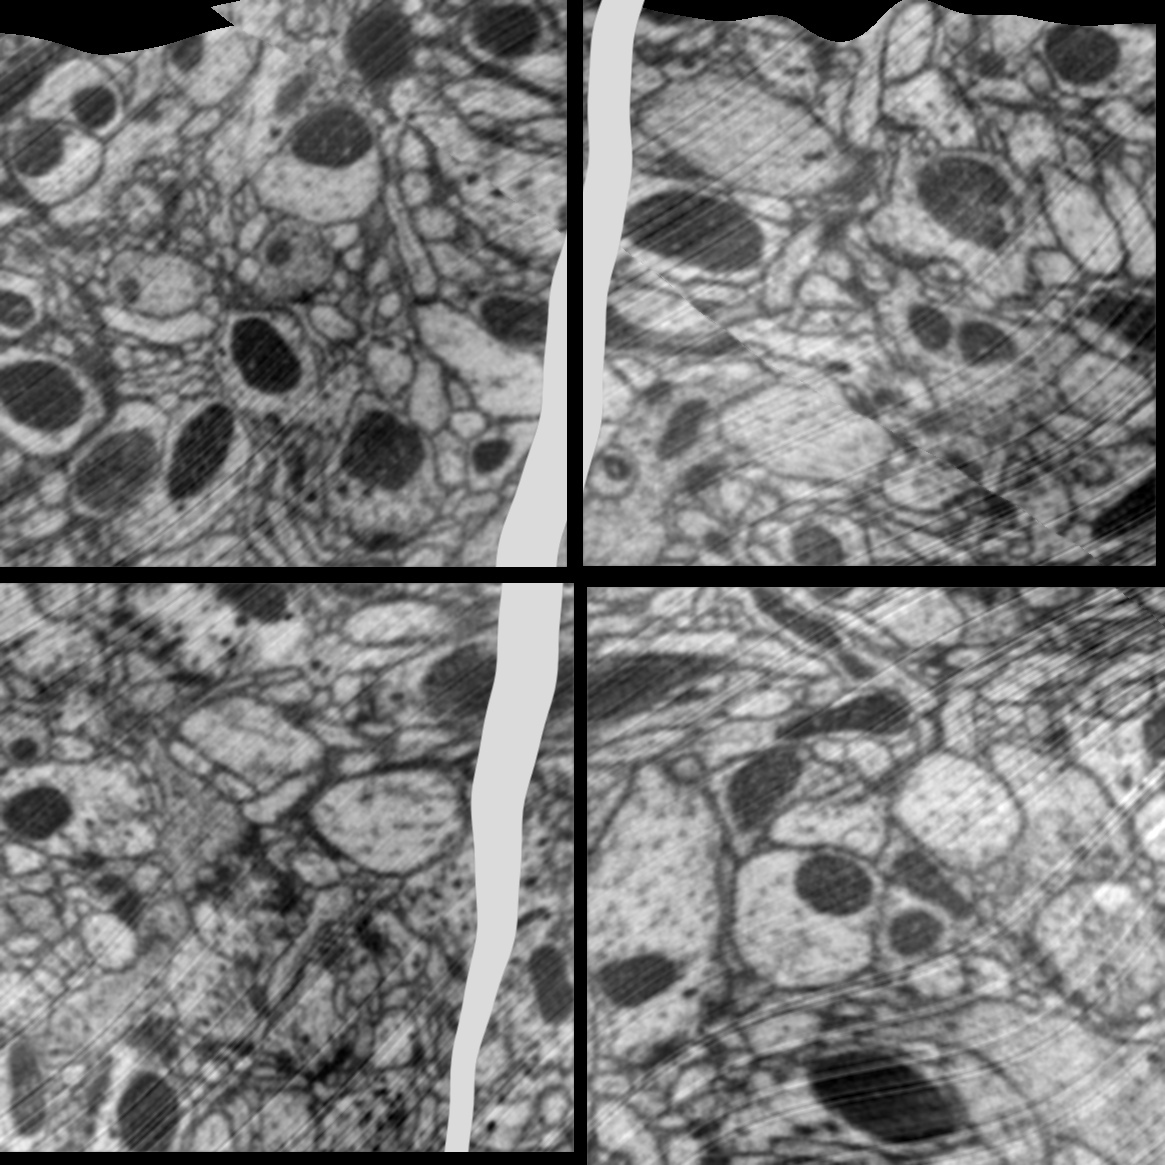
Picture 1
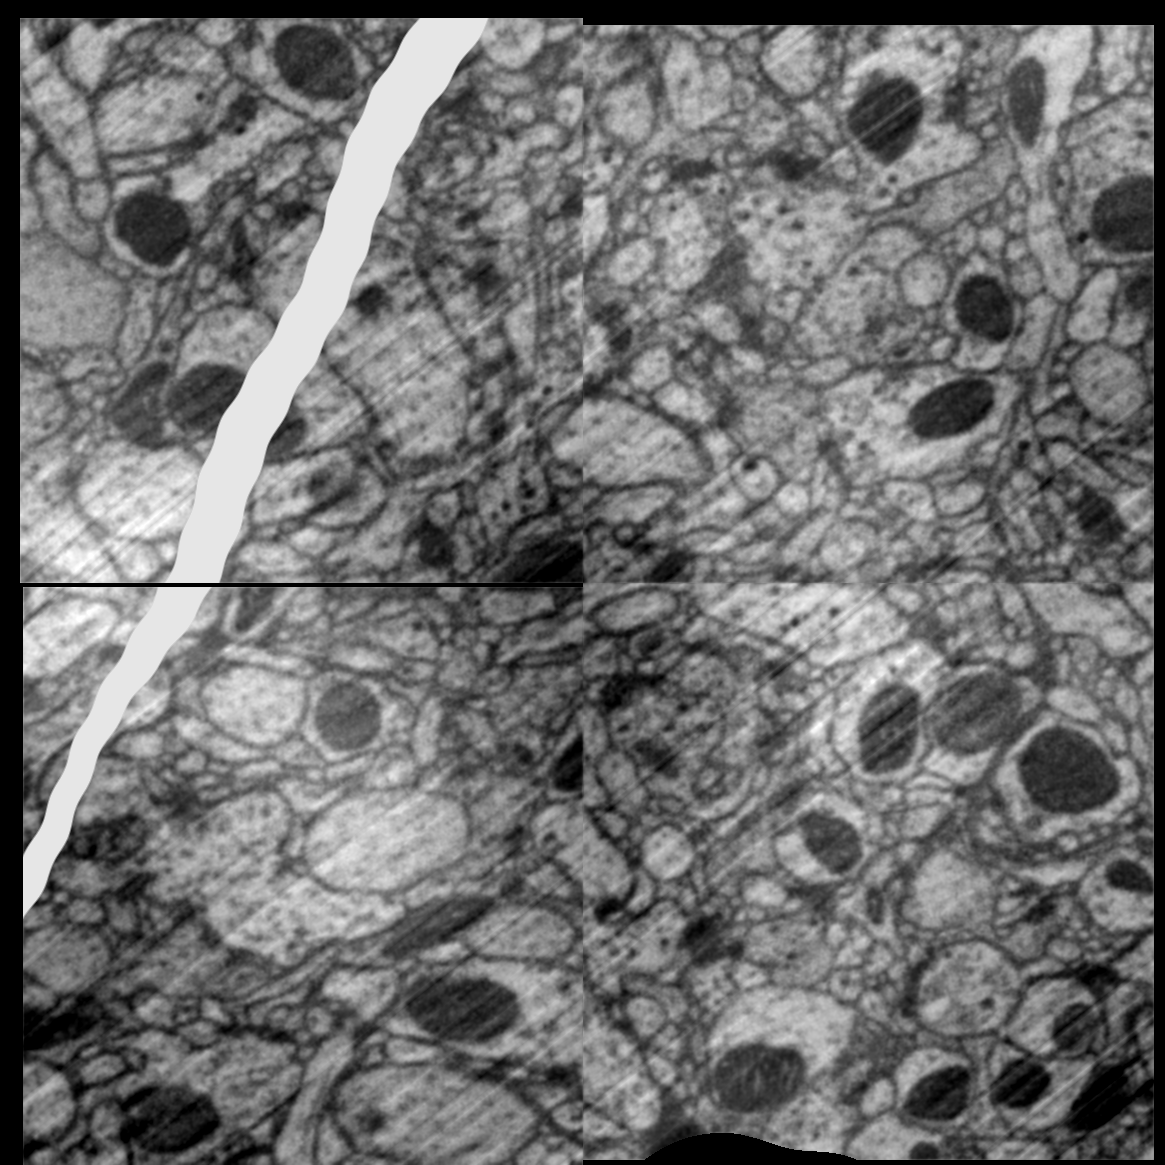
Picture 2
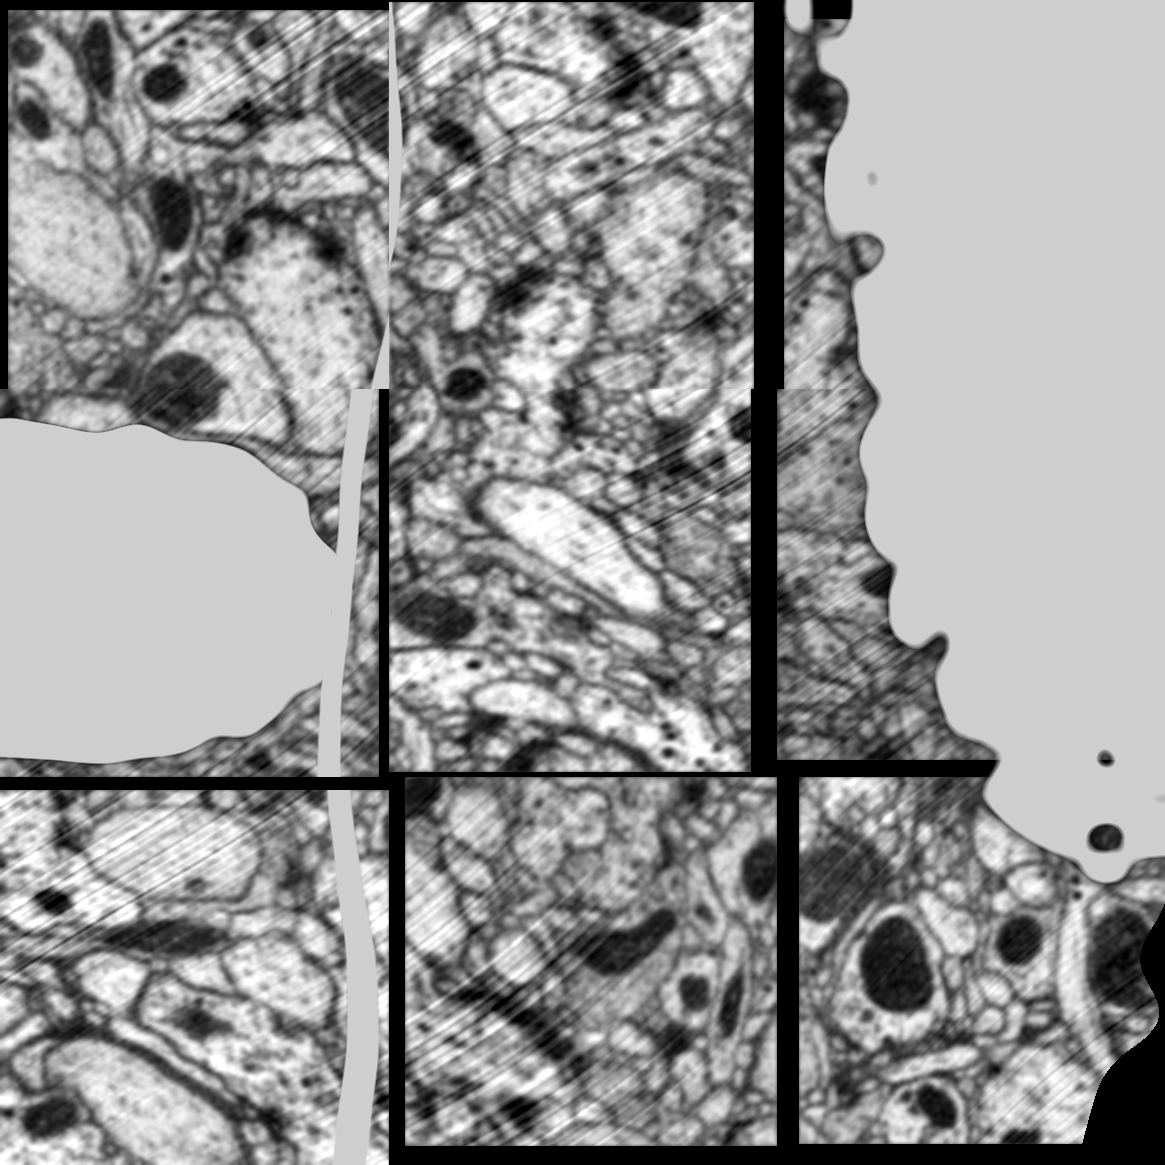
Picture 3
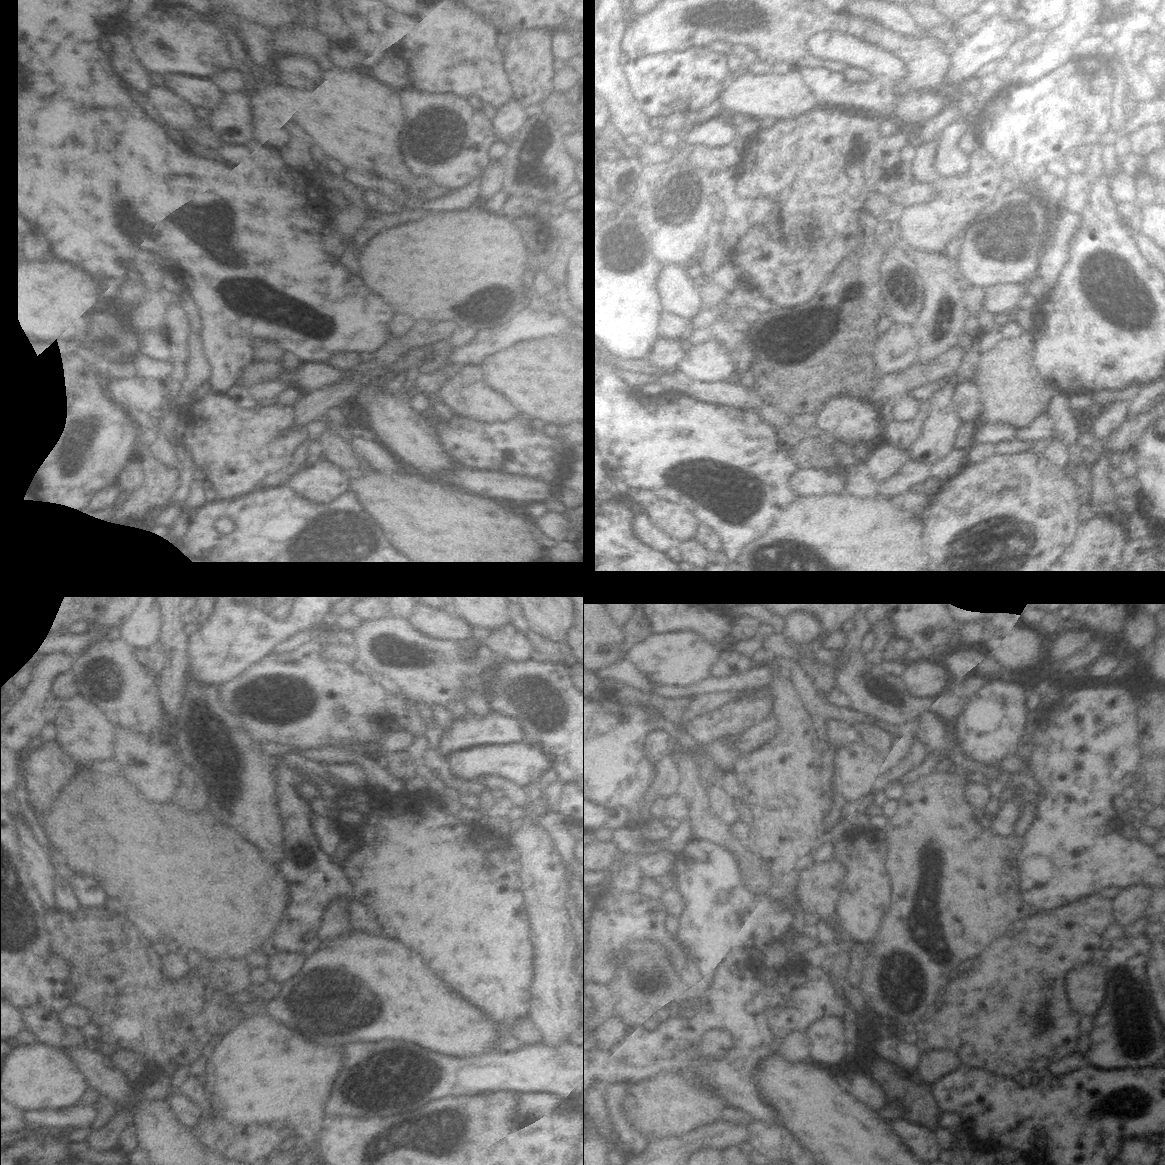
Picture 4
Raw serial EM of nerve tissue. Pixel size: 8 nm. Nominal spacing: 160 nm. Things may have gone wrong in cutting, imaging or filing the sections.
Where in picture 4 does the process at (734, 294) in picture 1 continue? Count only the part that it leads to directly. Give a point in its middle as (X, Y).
(471, 399)

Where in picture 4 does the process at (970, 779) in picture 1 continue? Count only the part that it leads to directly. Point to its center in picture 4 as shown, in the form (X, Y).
(258, 1073)

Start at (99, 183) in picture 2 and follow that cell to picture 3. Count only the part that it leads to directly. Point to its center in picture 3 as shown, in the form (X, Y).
(100, 152)

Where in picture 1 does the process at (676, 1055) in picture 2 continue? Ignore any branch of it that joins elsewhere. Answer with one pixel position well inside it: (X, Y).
(415, 189)

